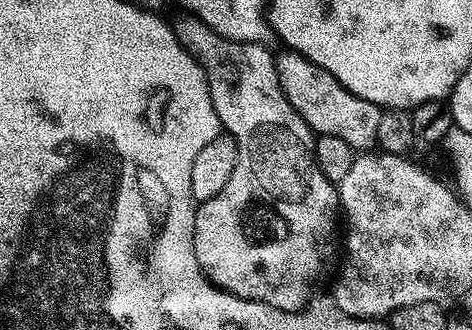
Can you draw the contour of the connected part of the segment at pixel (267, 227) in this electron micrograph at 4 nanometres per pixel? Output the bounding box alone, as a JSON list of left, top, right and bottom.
[172,16,339,314]

